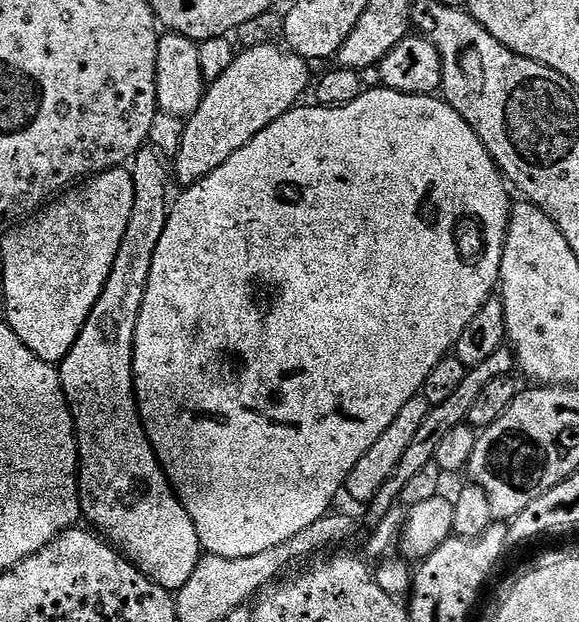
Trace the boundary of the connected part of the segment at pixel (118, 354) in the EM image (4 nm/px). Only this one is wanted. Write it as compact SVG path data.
M151 143L144 144L143 148L135 154L129 165L131 171L131 184L133 186L133 200L131 203L131 214L129 215L129 227L125 227L125 235L121 239L121 247L117 247L117 259L113 259L113 267L109 271L109 279L105 279L103 290L99 298L95 300L95 306L89 311L85 323L81 327L75 342L69 351L63 356L62 361L58 362L59 382L63 388L63 397L67 400L67 406L71 408L71 420L75 422L75 443L77 446L77 484L79 487L79 507L84 518L88 517L94 528L114 548L118 549L131 564L136 565L144 575L151 581L155 581L162 589L168 591L178 591L180 587L189 579L189 575L195 570L201 556L201 546L197 539L197 531L193 527L193 521L189 519L189 513L179 502L179 498L158 457L155 456L155 446L147 438L147 430L143 427L143 422L139 416L137 402L135 399L135 384L131 375L131 346L135 342L135 318L139 312L139 304L143 297L143 286L147 283L149 267L152 263L153 251L161 237L161 231L164 230L169 212L169 197L167 201L167 177L169 181L169 161L163 158L163 153L159 149L154 149Z

